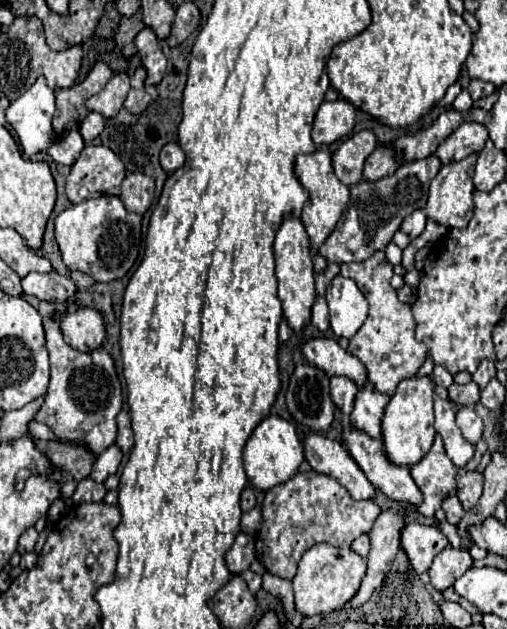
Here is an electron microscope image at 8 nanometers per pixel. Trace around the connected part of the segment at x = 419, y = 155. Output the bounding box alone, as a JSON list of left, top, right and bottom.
[394,109,490,163]

